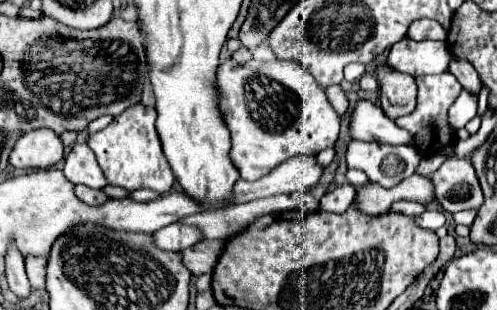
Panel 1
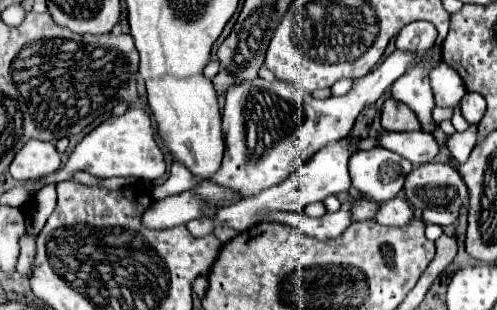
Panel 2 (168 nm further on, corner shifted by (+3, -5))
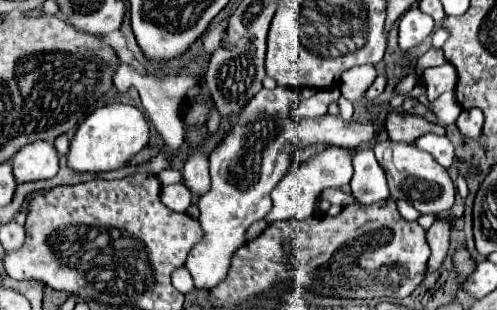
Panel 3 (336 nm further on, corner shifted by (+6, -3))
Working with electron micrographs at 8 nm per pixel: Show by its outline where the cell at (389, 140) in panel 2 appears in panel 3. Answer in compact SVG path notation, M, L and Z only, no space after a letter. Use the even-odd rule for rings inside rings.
M425 134L415 142L417 148L433 154L433 158L443 166L451 168L455 164L455 148L447 136L435 136L435 134Z

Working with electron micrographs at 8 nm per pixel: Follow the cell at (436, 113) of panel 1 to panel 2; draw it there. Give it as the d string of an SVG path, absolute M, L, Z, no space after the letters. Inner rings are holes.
M444 62L430 72L430 86L434 90L436 106L456 106L466 92L458 72Z

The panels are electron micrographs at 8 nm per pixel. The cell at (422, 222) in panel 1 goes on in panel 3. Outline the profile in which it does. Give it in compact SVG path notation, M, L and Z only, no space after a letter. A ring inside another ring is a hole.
M325 190L318 197L318 200L329 200L331 204L335 204L335 206L349 206L349 204L353 204L355 202L355 198L351 196L351 194L345 194L343 190Z

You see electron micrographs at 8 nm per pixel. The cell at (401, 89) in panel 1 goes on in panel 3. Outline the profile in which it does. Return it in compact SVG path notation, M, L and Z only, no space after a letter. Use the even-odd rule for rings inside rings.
M399 112L387 114L385 128L387 128L387 134L389 134L389 138L393 142L407 142L407 144L413 144L417 138L421 138L421 136L425 136L429 132L445 136L445 128L443 126L427 122L421 116L399 114Z

